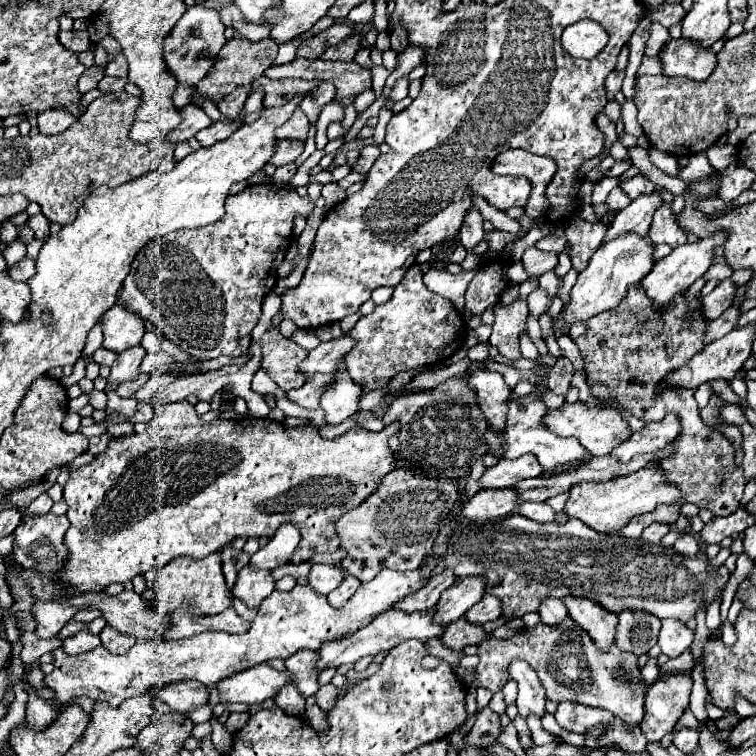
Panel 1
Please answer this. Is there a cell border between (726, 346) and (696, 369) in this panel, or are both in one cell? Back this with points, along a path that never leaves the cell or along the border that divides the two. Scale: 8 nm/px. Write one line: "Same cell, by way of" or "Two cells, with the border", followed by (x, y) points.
Same cell, by way of (707, 355)

